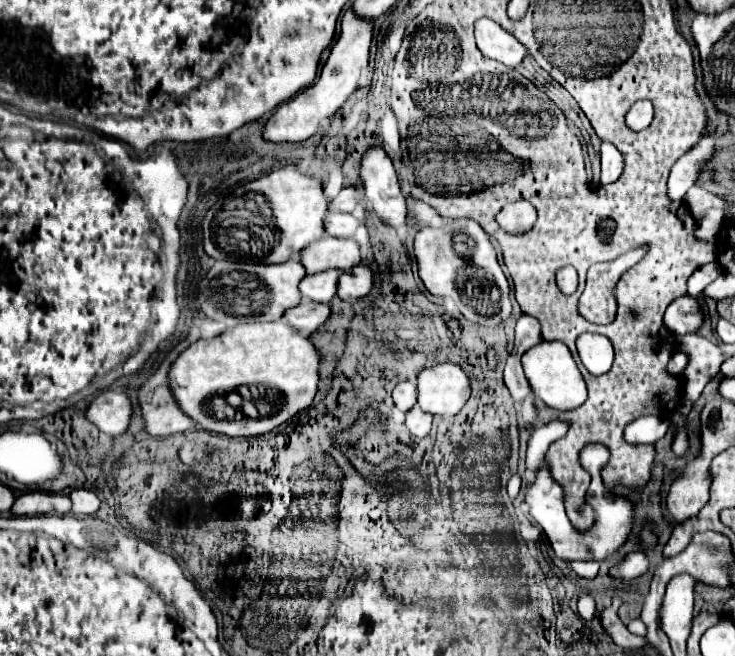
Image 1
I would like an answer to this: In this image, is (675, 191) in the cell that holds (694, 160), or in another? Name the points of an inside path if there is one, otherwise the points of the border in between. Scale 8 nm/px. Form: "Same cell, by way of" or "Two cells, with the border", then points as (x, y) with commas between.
Same cell, by way of (679, 173)

